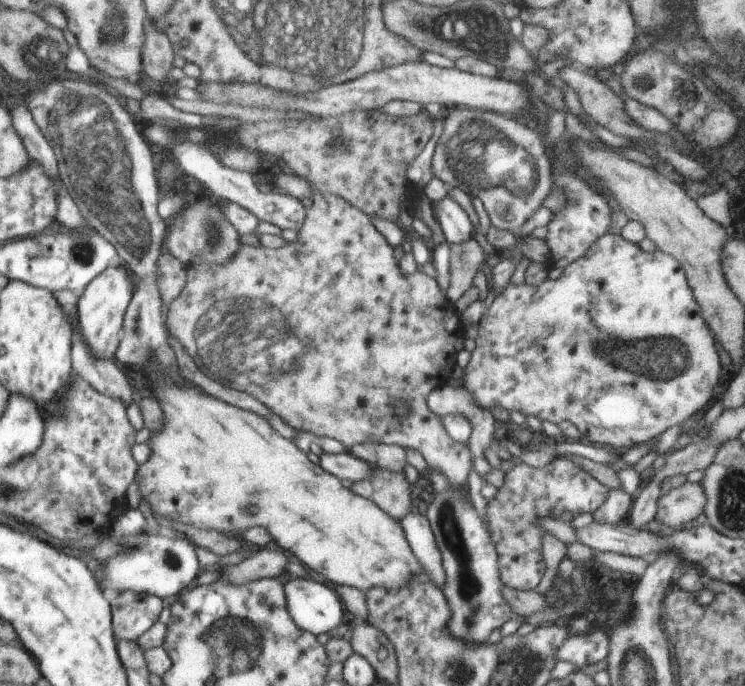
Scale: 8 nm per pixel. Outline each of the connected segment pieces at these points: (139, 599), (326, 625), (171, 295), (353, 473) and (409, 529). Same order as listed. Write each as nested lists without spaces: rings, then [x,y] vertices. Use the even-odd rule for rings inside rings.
[[[133,590],[111,595],[115,638],[135,640],[155,626],[165,600],[153,594],[137,594]]]
[[[295,577],[285,583],[288,609],[303,630],[325,637],[343,618],[335,592],[319,584],[319,578]]]
[[[165,250],[157,262],[159,268],[159,290],[169,311],[172,302],[184,292],[188,279],[188,268],[168,250]]]
[[[322,452],[319,456],[318,465],[322,467],[327,474],[332,474],[336,479],[355,481],[363,480],[373,469],[361,459],[355,458],[348,452],[329,454]]]
[[[418,513],[405,514],[401,518],[403,534],[410,545],[415,558],[418,559],[426,578],[440,589],[445,584],[445,572],[441,564],[441,554],[435,544],[433,533],[427,519]]]

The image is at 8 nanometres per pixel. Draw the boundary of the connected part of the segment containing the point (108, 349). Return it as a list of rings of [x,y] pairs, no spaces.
[[[122,263],[122,265],[105,270],[79,294],[78,322],[95,360],[113,361],[123,337],[125,314],[136,293],[135,284],[131,282],[131,276],[129,276],[129,270],[124,266],[125,264]]]

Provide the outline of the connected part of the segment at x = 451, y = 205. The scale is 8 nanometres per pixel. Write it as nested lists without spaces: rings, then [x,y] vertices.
[[[448,196],[435,201],[435,220],[448,244],[467,242],[473,232],[463,209]]]

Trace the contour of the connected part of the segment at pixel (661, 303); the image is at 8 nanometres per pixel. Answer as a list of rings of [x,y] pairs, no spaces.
[[[602,234],[599,242],[591,246],[571,266],[567,265],[555,280],[545,279],[537,286],[530,284],[509,284],[496,294],[491,305],[482,313],[477,323],[477,335],[469,345],[470,358],[463,369],[461,385],[471,392],[469,396],[479,408],[493,408],[499,406],[507,412],[515,410],[523,416],[535,416],[539,420],[549,420],[557,423],[567,420],[578,429],[580,438],[593,446],[602,446],[612,450],[629,450],[633,446],[643,446],[644,443],[654,444],[657,438],[663,438],[672,426],[682,426],[689,418],[698,419],[715,402],[715,390],[719,390],[719,378],[723,378],[715,334],[710,331],[705,319],[701,315],[701,307],[686,282],[686,274],[680,264],[671,255],[659,249],[645,252],[632,242],[620,235]]]

